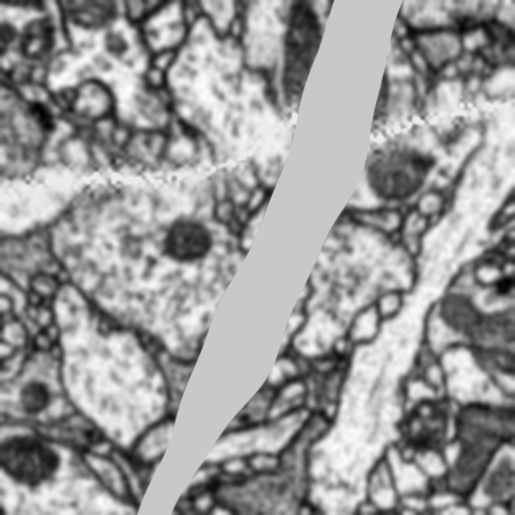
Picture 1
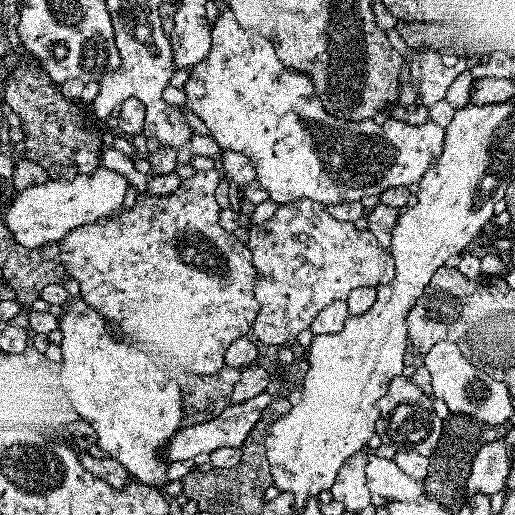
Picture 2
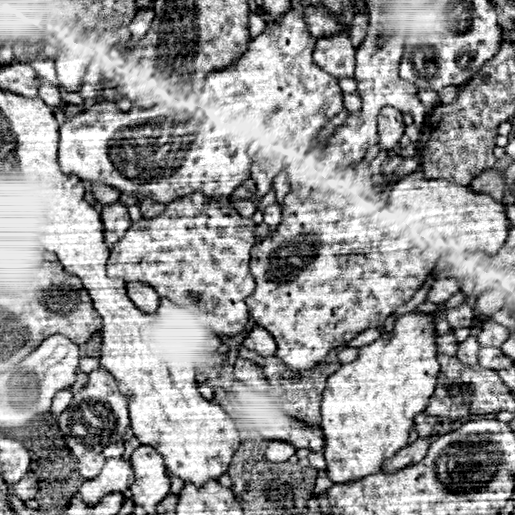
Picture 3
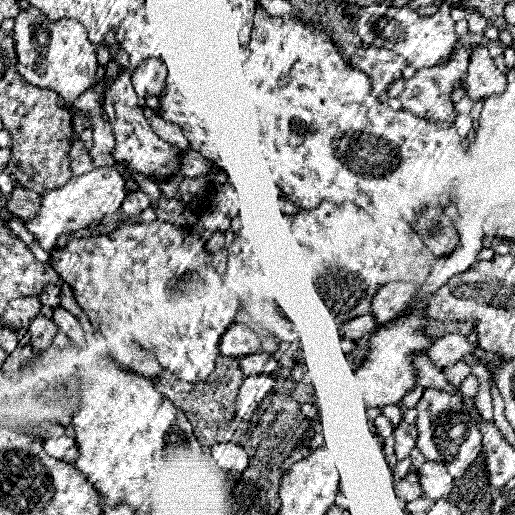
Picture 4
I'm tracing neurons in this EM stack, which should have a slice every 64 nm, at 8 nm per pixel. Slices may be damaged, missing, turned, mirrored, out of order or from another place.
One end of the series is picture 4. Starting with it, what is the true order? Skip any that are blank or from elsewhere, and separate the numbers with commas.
4, 3, 2, 1

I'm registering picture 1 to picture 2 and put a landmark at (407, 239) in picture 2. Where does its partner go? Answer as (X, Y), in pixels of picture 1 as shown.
(437, 246)

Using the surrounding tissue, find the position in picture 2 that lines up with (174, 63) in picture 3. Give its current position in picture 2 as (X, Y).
(349, 55)

